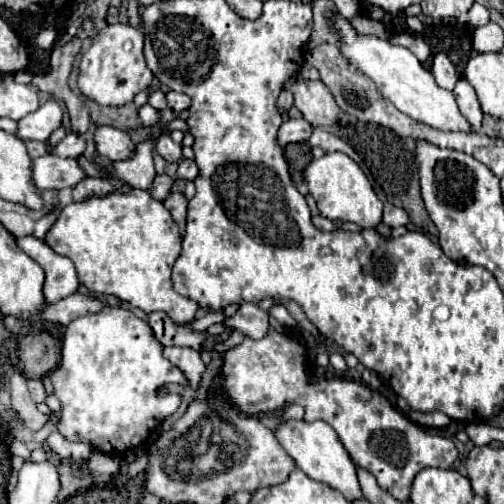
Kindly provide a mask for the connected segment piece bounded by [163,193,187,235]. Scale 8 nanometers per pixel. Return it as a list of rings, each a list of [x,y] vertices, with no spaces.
[[[171,193],[163,203],[169,209],[171,217],[175,219],[175,223],[177,223],[181,235],[183,235],[185,233],[185,217],[187,217],[187,199],[185,199],[185,195],[183,193]]]

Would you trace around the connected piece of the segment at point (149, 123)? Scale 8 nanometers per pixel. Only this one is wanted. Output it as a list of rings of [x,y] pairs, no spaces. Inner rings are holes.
[[[149,103],[139,109],[139,117],[141,117],[141,123],[145,127],[155,127],[159,123],[159,111],[153,109]]]

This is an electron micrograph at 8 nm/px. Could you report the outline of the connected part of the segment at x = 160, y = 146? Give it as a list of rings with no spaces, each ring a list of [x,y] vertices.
[[[163,133],[155,145],[157,153],[165,159],[165,161],[179,161],[181,159],[181,145],[177,145],[167,133]]]

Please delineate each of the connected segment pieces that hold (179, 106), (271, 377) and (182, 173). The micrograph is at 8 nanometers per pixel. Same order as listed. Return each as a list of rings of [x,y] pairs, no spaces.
[[[169,91],[167,93],[167,103],[173,111],[183,111],[183,109],[189,109],[191,105],[191,97],[187,97],[185,93],[177,93],[177,91]]]
[[[269,329],[267,337],[261,341],[245,337],[241,345],[227,351],[220,377],[221,395],[245,415],[271,413],[283,409],[285,405],[297,403],[305,409],[303,421],[321,419],[329,423],[351,455],[353,463],[373,473],[379,487],[401,503],[409,499],[413,477],[423,467],[449,469],[457,459],[455,443],[449,437],[431,435],[393,405],[389,409],[391,401],[379,391],[373,391],[369,385],[345,377],[309,383],[305,375],[305,345],[299,339],[277,333],[275,329]]]
[[[183,159],[183,161],[179,163],[179,171],[177,171],[177,177],[179,177],[179,179],[183,179],[183,181],[193,181],[193,179],[197,177],[197,173],[199,173],[199,169],[197,169],[197,165],[195,165],[193,159]]]

